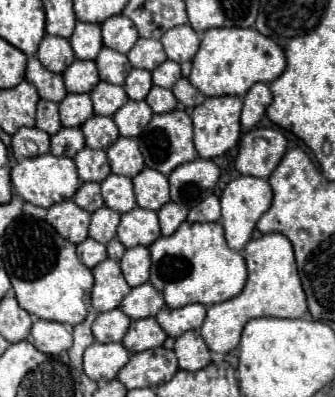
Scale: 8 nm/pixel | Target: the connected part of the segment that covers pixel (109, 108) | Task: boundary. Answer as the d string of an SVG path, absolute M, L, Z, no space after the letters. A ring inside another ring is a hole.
M100 81L96 85L96 89L90 93L90 97L94 103L94 113L108 115L108 117L112 117L128 101L128 95L122 85L112 85L112 83L104 83L104 81Z

